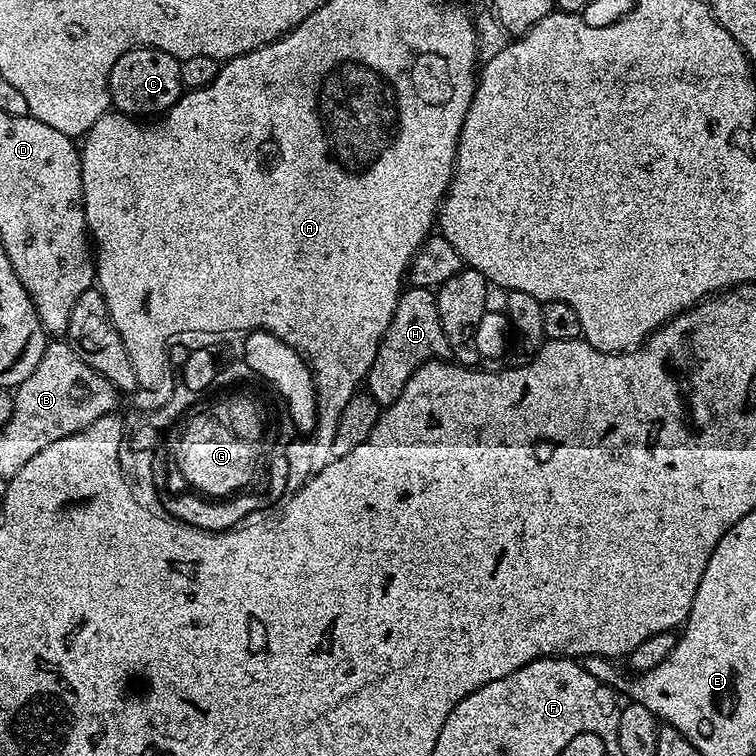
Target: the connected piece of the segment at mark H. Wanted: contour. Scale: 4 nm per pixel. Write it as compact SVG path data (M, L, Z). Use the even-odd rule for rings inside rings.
M405 287L398 298L394 318L376 351L374 362L368 371L366 391L382 406L395 402L402 394L406 382L428 360L447 357L450 345L438 318L436 293L431 288Z

